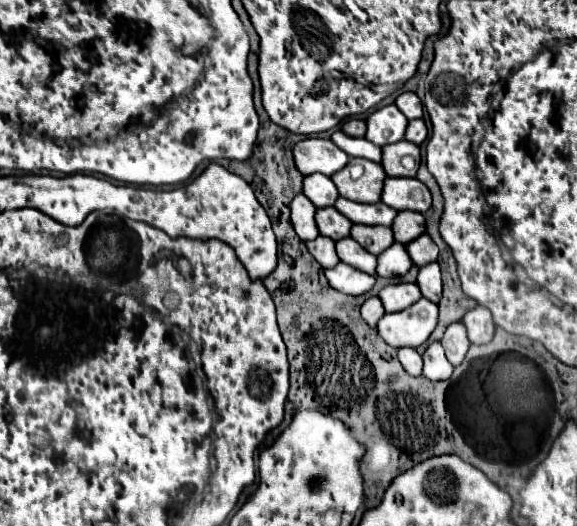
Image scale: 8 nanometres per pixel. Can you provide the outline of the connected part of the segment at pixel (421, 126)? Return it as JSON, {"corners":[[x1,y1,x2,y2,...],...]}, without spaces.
{"corners":[[422,118,420,120,412,120,408,124,404,140,412,142,412,144,422,144,422,142,426,142,426,138,428,138,428,126,426,126,426,122]]}

